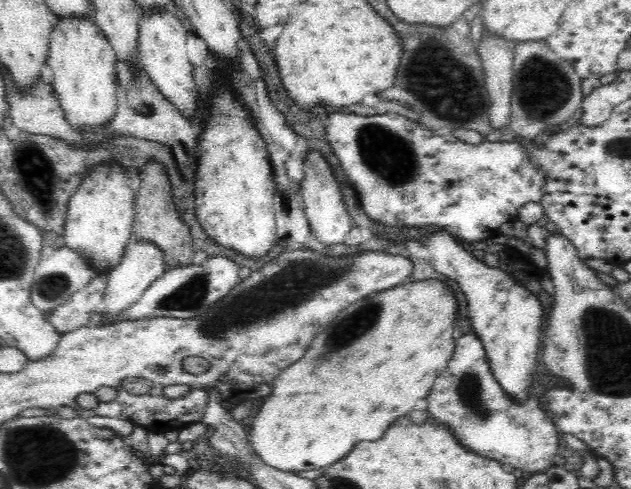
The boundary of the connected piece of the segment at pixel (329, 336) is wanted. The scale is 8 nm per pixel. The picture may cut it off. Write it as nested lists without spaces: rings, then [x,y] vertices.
[[[438,279],[406,281],[406,283],[398,284],[383,292],[372,293],[363,300],[339,311],[338,317],[332,323],[328,323],[324,327],[324,331],[321,331],[320,335],[312,341],[312,345],[308,347],[306,355],[300,361],[296,361],[296,365],[292,365],[290,369],[282,371],[276,377],[274,391],[264,399],[265,403],[260,407],[257,415],[254,417],[249,431],[248,441],[252,444],[252,449],[256,450],[256,455],[260,456],[260,459],[264,460],[265,464],[276,469],[282,469],[282,471],[308,471],[308,469],[318,469],[318,467],[332,465],[334,461],[338,461],[344,455],[348,455],[348,451],[352,451],[352,447],[358,441],[374,441],[374,439],[380,439],[384,435],[384,431],[396,419],[406,416],[408,412],[414,410],[416,401],[426,397],[432,391],[435,379],[443,371],[450,359],[452,359],[452,353],[454,353],[457,341],[454,341],[451,330],[455,325],[454,321],[456,321],[458,313],[458,299],[456,298],[456,294],[454,294],[454,291],[452,291],[448,284]]]

